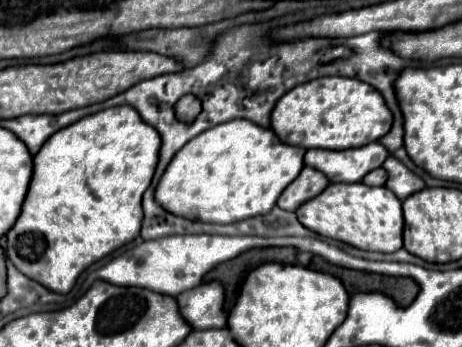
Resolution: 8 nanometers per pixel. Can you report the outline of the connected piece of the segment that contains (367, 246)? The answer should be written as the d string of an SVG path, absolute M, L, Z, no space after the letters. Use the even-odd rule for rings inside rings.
M330 183L316 199L308 199L296 209L298 221L328 239L348 243L364 251L394 253L402 247L402 203L386 187L368 187L364 183Z

